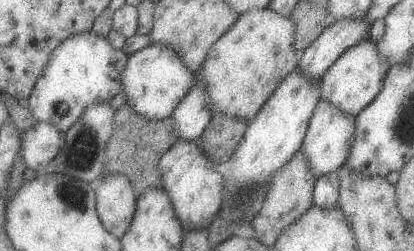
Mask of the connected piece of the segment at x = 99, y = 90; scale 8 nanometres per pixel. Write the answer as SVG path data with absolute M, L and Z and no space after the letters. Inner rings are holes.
M95 29L72 35L52 54L52 59L30 98L30 110L38 121L54 123L67 132L84 117L88 107L100 101L110 101L124 91L124 74L130 58L131 55L115 49L110 39L98 35Z

